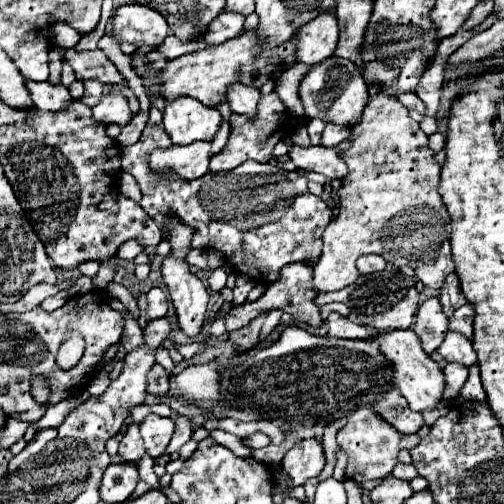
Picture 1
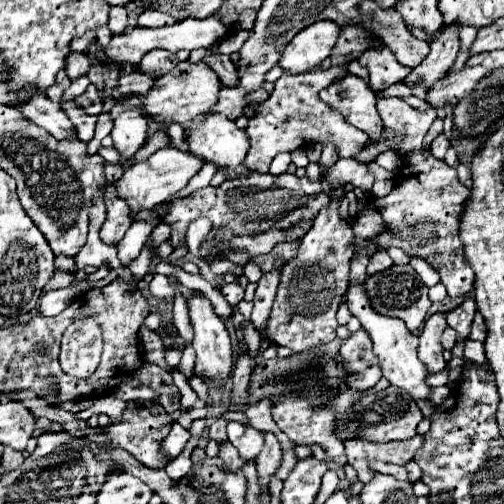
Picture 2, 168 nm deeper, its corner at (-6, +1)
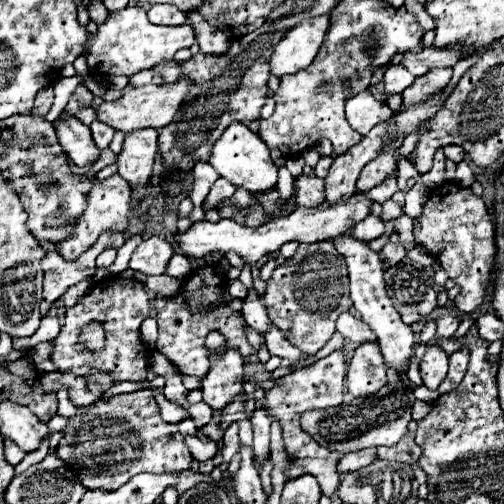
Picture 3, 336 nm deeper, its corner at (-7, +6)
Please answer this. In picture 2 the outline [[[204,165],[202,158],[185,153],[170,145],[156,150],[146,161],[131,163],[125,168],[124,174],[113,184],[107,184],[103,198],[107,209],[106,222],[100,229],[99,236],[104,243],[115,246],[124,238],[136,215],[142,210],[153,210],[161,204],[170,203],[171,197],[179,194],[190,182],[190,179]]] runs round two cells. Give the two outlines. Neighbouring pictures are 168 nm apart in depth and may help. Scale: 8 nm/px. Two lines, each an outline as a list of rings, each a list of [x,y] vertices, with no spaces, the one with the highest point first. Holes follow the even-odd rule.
[[[170,145],[156,150],[146,161],[131,163],[125,168],[120,179],[114,181],[116,194],[130,206],[131,218],[135,220],[136,215],[142,210],[153,210],[161,204],[170,203],[171,197],[179,194],[190,182],[190,179],[200,171],[204,165],[202,158],[194,154],[185,153]]]
[[[107,184],[103,198],[107,209],[106,222],[100,229],[99,236],[104,243],[115,246],[124,238],[124,233],[130,228],[133,219],[130,214],[130,206],[119,198],[113,184]]]

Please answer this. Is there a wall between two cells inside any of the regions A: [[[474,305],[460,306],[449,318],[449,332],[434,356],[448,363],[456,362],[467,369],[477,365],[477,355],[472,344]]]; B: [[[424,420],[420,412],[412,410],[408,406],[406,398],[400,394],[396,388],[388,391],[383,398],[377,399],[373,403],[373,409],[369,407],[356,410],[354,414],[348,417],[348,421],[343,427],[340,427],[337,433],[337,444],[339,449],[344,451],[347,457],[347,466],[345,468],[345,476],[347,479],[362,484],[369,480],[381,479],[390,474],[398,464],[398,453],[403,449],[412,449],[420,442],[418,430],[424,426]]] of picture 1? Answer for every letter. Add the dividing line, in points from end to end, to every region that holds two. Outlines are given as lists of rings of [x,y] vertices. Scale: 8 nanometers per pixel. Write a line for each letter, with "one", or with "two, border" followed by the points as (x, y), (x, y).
A: two, border (449, 331), (456, 331), (471, 341)
B: two, border (372, 410), (402, 433), (417, 433)

